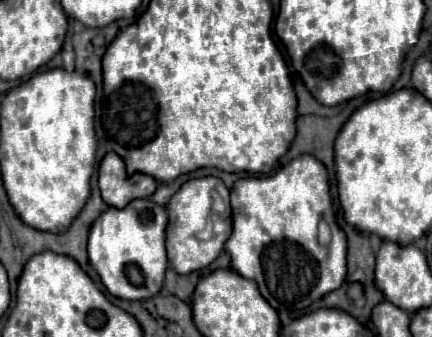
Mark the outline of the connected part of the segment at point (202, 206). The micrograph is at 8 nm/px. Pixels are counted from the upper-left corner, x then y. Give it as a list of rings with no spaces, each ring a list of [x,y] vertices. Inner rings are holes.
[[[207,175],[207,177],[195,177],[195,179],[189,179],[181,185],[181,189],[171,197],[169,205],[167,205],[167,215],[169,215],[169,223],[167,223],[167,257],[169,257],[169,263],[171,267],[177,271],[177,273],[191,273],[195,269],[203,269],[207,267],[209,263],[213,263],[227,237],[231,235],[231,227],[227,221],[219,221],[215,219],[213,225],[215,225],[215,237],[211,237],[209,241],[199,241],[195,237],[195,233],[199,233],[207,221],[211,219],[211,203],[213,203],[213,197],[211,197],[211,191],[217,189],[221,193],[221,197],[225,199],[225,203],[229,203],[229,189],[223,185],[223,181],[219,177],[213,177],[213,175]]]

